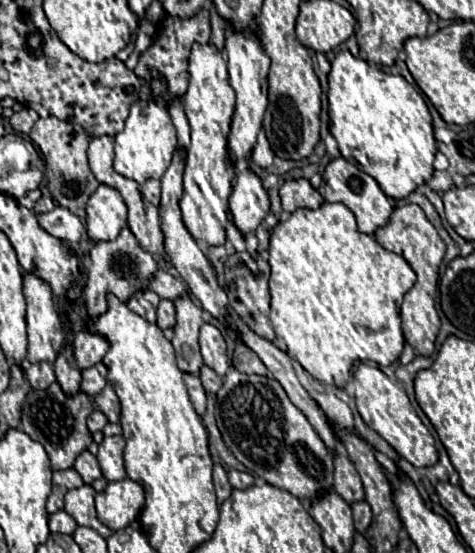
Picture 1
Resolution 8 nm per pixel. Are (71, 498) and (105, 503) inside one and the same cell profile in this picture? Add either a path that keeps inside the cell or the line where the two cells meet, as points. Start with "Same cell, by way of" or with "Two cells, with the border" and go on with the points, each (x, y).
Two cells, with the border (97, 493), (95, 507), (98, 520), (113, 531)

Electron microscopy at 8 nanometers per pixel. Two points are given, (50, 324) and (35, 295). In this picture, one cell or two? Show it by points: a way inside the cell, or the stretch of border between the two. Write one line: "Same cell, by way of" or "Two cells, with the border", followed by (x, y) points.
Same cell, by way of (43, 306)

